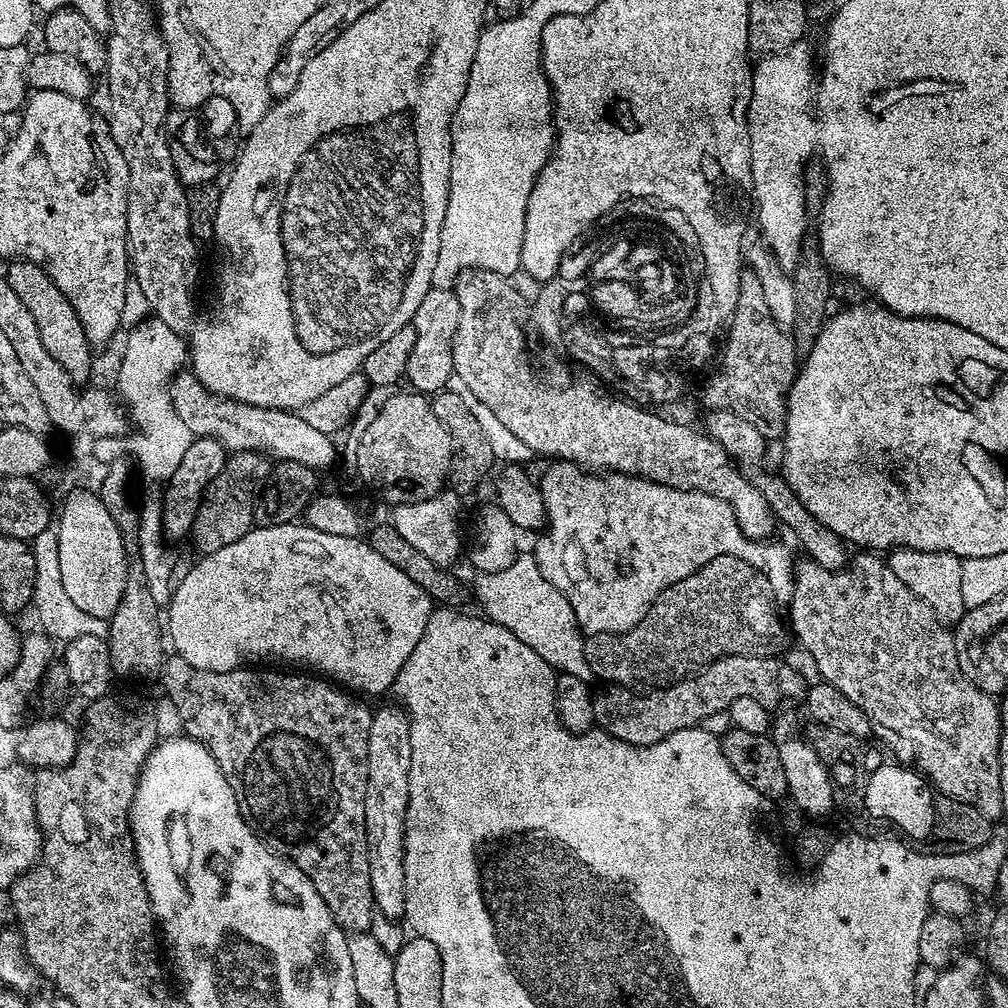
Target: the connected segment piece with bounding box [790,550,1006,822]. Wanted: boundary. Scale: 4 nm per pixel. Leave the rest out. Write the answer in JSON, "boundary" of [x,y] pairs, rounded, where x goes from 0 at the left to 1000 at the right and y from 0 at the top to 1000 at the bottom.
{"boundary":[[[853,546],[844,553],[840,563],[833,566],[821,565],[808,559],[806,555],[798,554],[789,561],[790,580],[784,598],[786,604],[786,615],[784,611],[784,623],[794,634],[794,639],[806,650],[806,655],[810,658],[810,663],[813,666],[813,674],[816,678],[827,681],[851,700],[859,708],[859,712],[865,717],[865,730],[868,733],[877,734],[876,741],[886,746],[888,753],[894,759],[904,760],[917,771],[922,779],[930,787],[940,790],[941,795],[949,798],[957,798],[970,808],[974,808],[982,815],[988,815],[992,809],[997,809],[998,804],[994,800],[994,776],[992,775],[992,699],[986,693],[985,688],[976,687],[967,674],[958,669],[954,669],[954,661],[950,661],[950,649],[948,648],[947,630],[938,622],[938,619],[924,604],[920,597],[907,589],[903,581],[887,569],[887,565],[881,558],[872,556],[872,551],[866,550],[861,546]]]}

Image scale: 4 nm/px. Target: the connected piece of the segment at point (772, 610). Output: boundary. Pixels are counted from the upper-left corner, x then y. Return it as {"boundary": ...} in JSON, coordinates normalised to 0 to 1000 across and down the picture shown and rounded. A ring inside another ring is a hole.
{"boundary":[[[713,552],[704,558],[700,558],[700,562],[696,562],[691,567],[688,567],[677,573],[677,577],[669,577],[669,581],[665,581],[661,585],[657,585],[657,589],[653,589],[653,593],[645,601],[645,605],[641,605],[641,609],[637,613],[637,617],[633,617],[624,627],[602,627],[601,629],[593,629],[592,631],[583,631],[579,636],[581,657],[587,666],[588,672],[593,676],[603,675],[604,680],[614,681],[617,683],[625,683],[628,685],[648,685],[662,683],[666,679],[686,671],[688,667],[693,667],[695,663],[699,663],[702,659],[707,659],[710,655],[715,655],[718,651],[765,651],[767,649],[777,648],[777,643],[782,639],[782,631],[784,635],[784,623],[774,612],[775,600],[771,596],[771,589],[767,586],[767,580],[762,576],[761,572],[755,568],[747,560],[742,560],[736,554],[731,552]]]}

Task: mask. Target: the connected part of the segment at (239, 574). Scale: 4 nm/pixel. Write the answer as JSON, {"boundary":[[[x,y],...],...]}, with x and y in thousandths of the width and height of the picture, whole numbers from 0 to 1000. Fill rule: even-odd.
{"boundary":[[[302,518],[273,520],[267,524],[251,523],[249,528],[236,534],[236,538],[228,538],[228,542],[220,542],[220,546],[207,552],[198,552],[195,557],[180,573],[179,580],[177,575],[170,584],[170,595],[165,600],[165,631],[170,642],[171,639],[175,642],[172,643],[174,650],[185,653],[185,657],[188,657],[188,661],[196,661],[196,665],[227,667],[247,657],[266,657],[271,651],[274,655],[287,655],[290,658],[287,660],[309,665],[350,688],[362,691],[377,690],[392,680],[399,661],[403,661],[407,649],[411,649],[411,641],[415,641],[415,633],[419,633],[419,625],[423,625],[423,617],[427,617],[427,609],[431,605],[431,595],[423,585],[417,584],[415,577],[405,573],[395,562],[379,554],[379,550],[369,545],[364,535],[323,530],[307,524]]]}

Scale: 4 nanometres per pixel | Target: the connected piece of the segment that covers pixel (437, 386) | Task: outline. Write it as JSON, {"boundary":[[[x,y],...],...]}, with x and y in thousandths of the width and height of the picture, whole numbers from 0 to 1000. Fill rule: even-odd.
{"boundary":[[[430,285],[419,296],[413,311],[409,313],[411,327],[411,347],[407,347],[407,359],[403,377],[412,388],[418,391],[432,391],[443,386],[448,367],[448,336],[454,325],[456,301],[448,286]]]}

